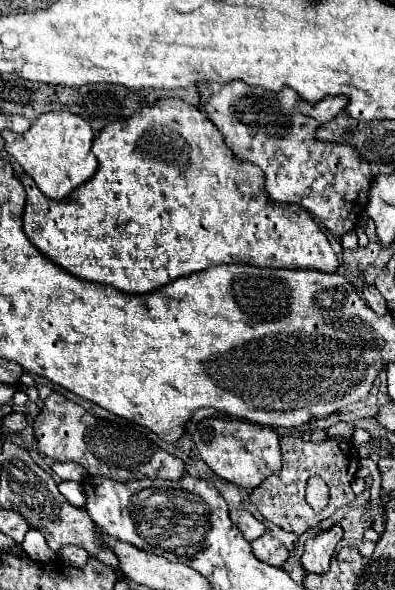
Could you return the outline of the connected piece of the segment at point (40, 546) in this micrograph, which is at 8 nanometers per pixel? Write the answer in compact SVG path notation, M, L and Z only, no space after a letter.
M34 528L28 530L28 534L22 542L22 548L36 562L51 562L57 559L57 553L48 548L44 534L40 530L34 530Z

